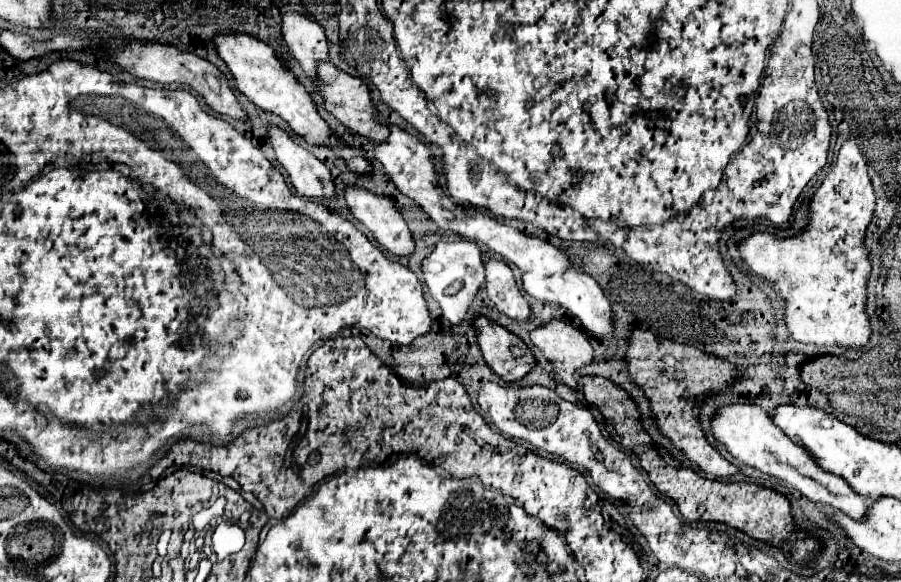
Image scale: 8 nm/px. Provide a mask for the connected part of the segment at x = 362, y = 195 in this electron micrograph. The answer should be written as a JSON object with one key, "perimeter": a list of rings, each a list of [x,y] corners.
{"perimeter":[[[347,186],[343,194],[351,214],[375,236],[375,240],[385,250],[397,256],[407,256],[413,252],[415,244],[411,230],[387,196],[373,194],[359,186]]]}

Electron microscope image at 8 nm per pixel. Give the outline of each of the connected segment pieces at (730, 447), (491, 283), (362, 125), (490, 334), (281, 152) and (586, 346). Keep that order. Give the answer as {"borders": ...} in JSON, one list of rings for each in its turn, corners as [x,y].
{"borders":[[[[749,402],[725,404],[725,406],[717,408],[717,412],[713,414],[711,432],[713,432],[715,440],[721,442],[733,458],[761,470],[763,474],[781,478],[783,482],[787,482],[795,490],[799,490],[803,496],[807,496],[809,500],[813,500],[821,506],[843,510],[845,514],[849,514],[853,518],[861,518],[865,514],[869,502],[861,494],[853,492],[843,478],[823,470],[815,460],[811,460],[811,456],[801,446],[795,446],[795,442],[791,442],[771,422],[769,414],[763,408],[749,404]]],[[[501,260],[485,262],[485,292],[499,312],[513,320],[527,320],[531,308],[519,292],[511,268]]],[[[319,62],[315,68],[317,76],[313,80],[313,86],[317,88],[317,92],[323,96],[323,104],[325,108],[329,108],[329,112],[347,128],[351,128],[353,132],[359,132],[361,136],[367,136],[373,142],[383,142],[383,138],[387,138],[387,128],[379,126],[379,122],[375,122],[377,118],[377,110],[371,104],[371,96],[367,86],[363,84],[361,78],[355,78],[343,70],[339,70],[337,66],[333,66],[331,62]]],[[[479,314],[473,320],[473,330],[487,366],[505,382],[521,380],[535,366],[535,358],[525,342],[503,326]]],[[[269,126],[267,140],[271,142],[277,162],[287,170],[291,184],[303,196],[335,196],[335,188],[331,182],[329,168],[317,160],[309,150],[303,150],[291,134],[287,134],[279,126]]],[[[555,318],[531,330],[529,340],[543,352],[543,356],[551,362],[561,380],[567,386],[577,388],[573,374],[593,360],[593,348],[583,332]]]]}

